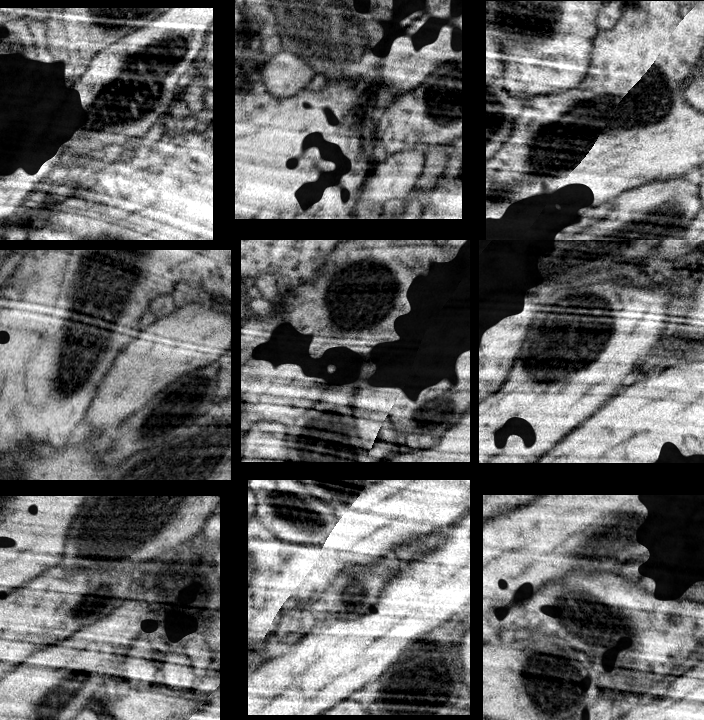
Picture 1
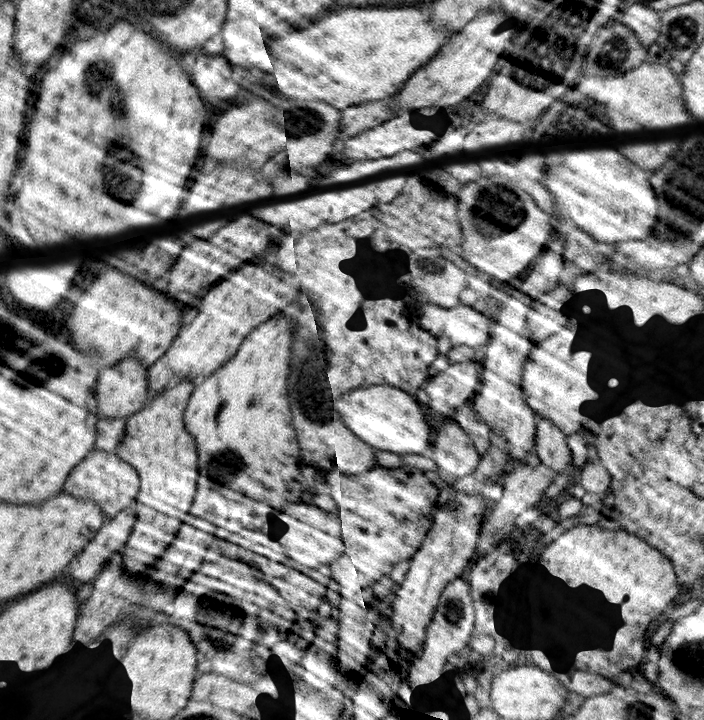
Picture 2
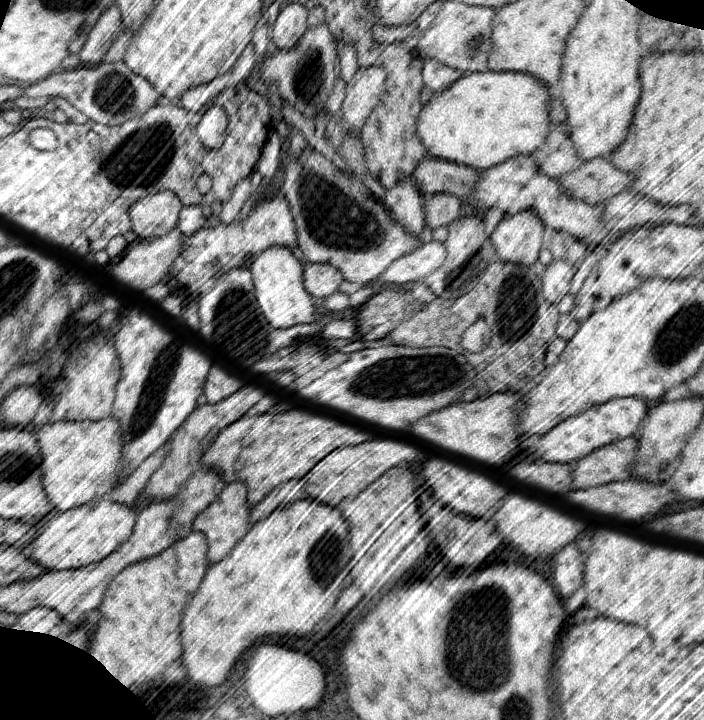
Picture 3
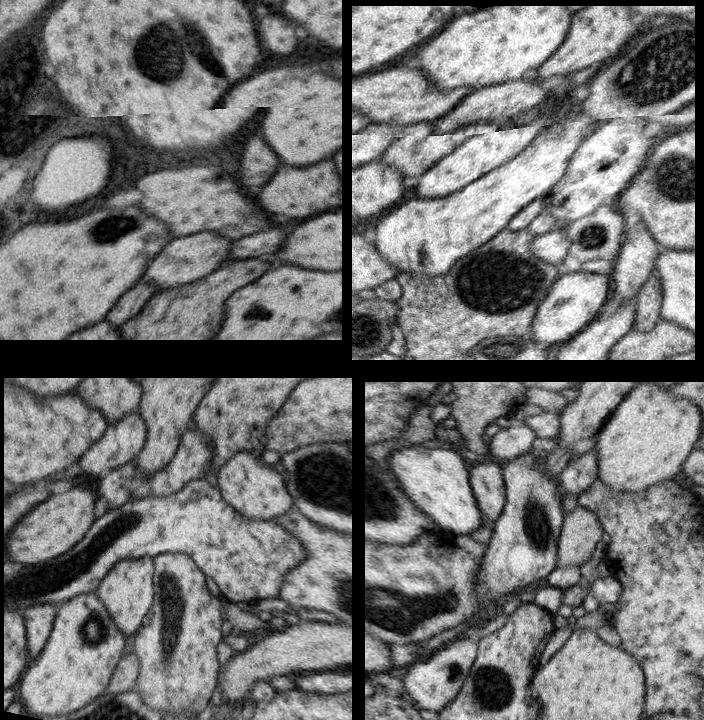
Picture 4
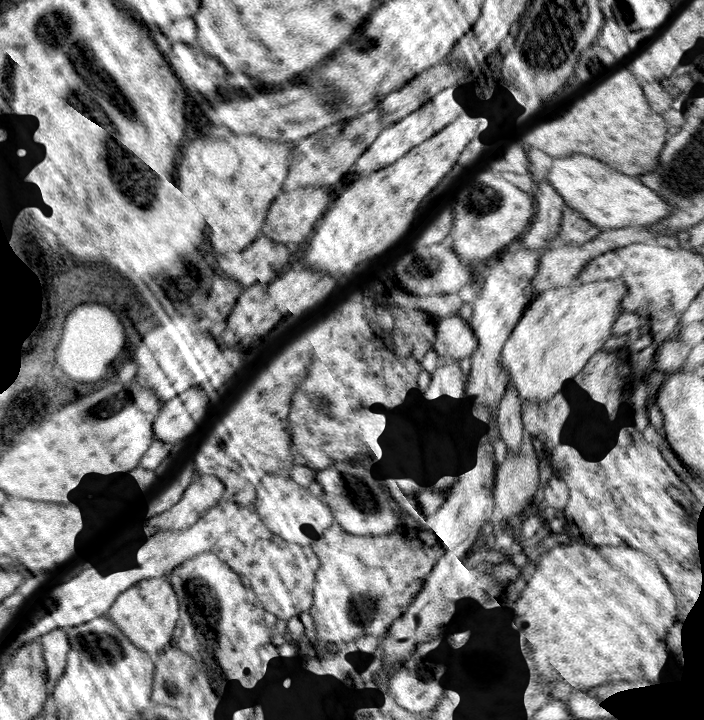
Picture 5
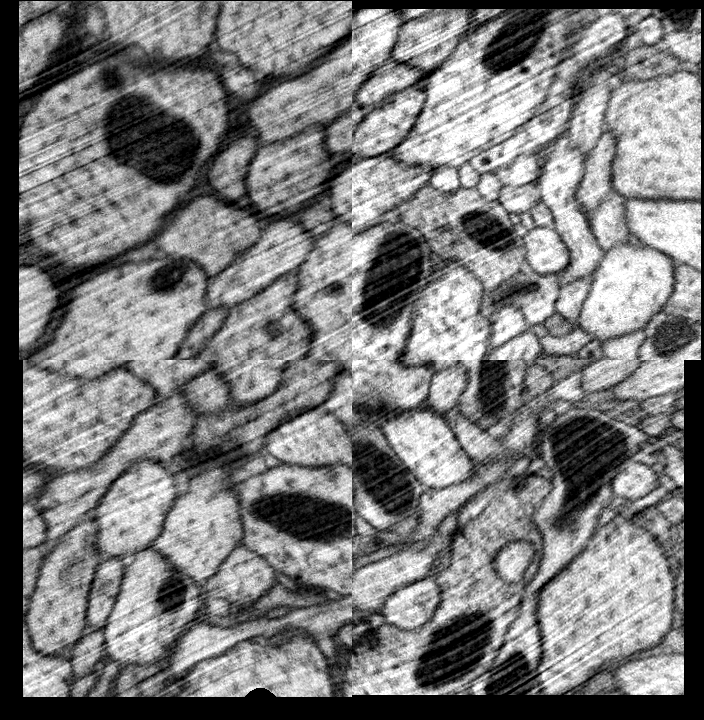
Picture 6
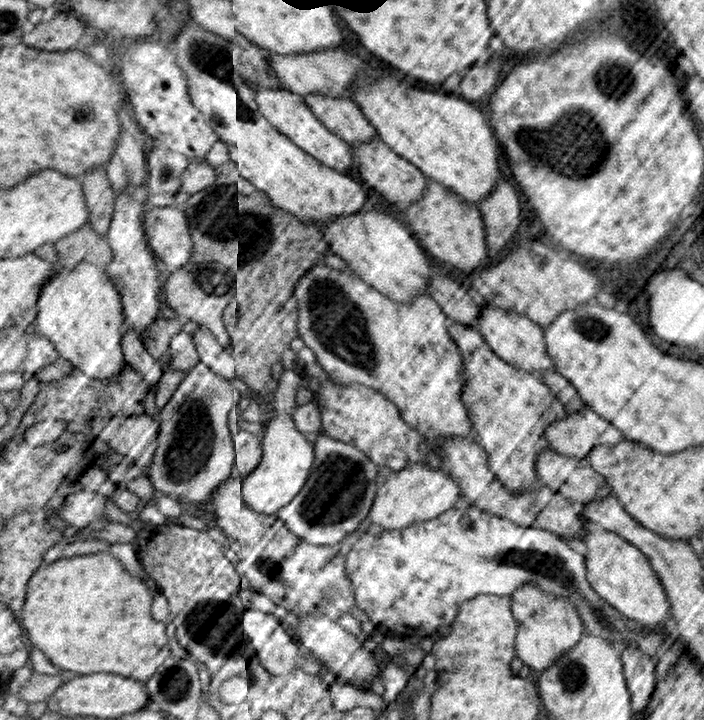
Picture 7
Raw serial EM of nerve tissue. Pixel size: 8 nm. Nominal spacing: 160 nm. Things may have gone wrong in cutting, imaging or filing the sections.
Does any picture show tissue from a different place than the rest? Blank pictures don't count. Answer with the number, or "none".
1

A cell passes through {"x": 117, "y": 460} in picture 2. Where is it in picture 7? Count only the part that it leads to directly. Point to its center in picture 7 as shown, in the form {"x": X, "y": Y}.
{"x": 579, "y": 433}

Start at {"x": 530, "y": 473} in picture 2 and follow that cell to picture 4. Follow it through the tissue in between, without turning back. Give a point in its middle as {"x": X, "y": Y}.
{"x": 580, "y": 533}

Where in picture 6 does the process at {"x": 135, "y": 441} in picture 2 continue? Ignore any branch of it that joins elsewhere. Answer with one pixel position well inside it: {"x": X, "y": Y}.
{"x": 256, "y": 356}

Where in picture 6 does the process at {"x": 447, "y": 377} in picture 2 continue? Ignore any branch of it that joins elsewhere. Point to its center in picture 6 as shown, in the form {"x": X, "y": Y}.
{"x": 509, "y": 322}

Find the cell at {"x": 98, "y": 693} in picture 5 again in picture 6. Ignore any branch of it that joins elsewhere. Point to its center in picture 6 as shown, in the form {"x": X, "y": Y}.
{"x": 156, "y": 603}

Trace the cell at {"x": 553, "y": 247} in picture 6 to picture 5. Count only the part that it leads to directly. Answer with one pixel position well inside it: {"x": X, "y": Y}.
{"x": 492, "y": 211}

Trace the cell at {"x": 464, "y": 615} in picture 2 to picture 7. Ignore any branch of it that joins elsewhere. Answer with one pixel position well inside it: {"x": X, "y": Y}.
{"x": 277, "y": 653}

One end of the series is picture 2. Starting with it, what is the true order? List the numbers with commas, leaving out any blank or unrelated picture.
2, 5, 4, 7, 3, 6

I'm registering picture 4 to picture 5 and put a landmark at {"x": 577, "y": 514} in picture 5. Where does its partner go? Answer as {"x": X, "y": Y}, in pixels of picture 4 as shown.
{"x": 615, "y": 610}

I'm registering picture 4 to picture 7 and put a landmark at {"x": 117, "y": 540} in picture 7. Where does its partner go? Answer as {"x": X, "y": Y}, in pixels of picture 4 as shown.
{"x": 578, "y": 623}

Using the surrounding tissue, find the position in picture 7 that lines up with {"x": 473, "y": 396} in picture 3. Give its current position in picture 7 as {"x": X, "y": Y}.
{"x": 323, "y": 240}

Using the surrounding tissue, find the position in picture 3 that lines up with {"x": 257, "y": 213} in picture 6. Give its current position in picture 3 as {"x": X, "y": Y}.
{"x": 443, "y": 480}

